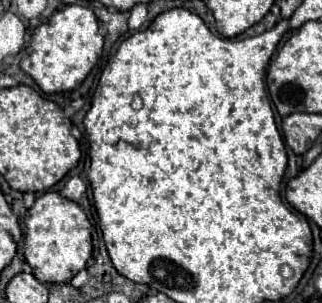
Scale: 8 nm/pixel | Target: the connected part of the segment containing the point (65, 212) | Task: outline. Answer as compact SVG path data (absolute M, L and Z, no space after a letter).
M47 191L35 199L35 205L27 211L23 223L23 253L31 267L31 273L43 283L67 283L75 273L85 269L91 253L91 223L83 209L55 191Z

